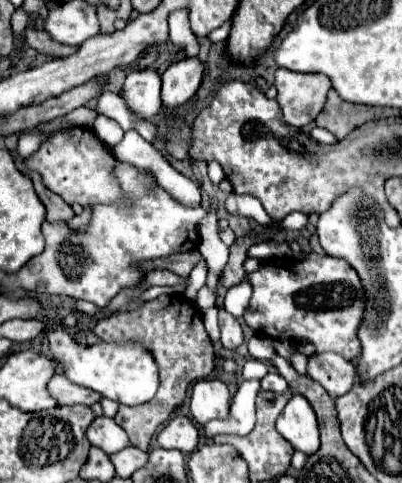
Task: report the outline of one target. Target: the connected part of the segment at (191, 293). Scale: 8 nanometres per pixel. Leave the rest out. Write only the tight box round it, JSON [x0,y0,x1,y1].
[186,259,206,301]

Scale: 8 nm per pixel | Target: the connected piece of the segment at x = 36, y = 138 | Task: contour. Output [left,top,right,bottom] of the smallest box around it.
[18,133,48,159]

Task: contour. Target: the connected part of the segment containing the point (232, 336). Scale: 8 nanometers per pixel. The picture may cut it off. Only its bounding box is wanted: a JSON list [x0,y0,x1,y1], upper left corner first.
[218,305,244,349]

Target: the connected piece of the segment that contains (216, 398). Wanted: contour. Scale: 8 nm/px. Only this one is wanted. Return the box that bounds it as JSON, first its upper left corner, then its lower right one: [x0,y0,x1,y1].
[190,379,230,425]

